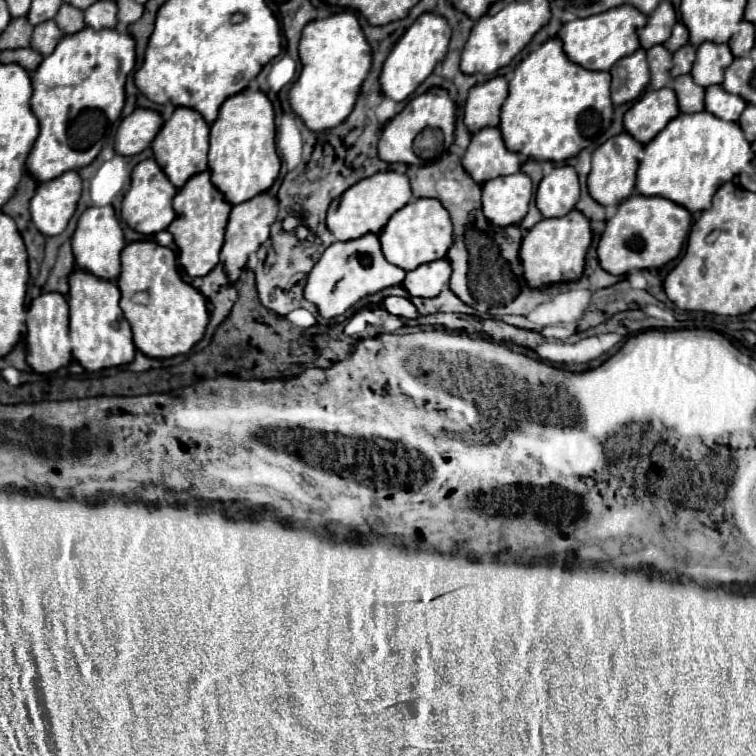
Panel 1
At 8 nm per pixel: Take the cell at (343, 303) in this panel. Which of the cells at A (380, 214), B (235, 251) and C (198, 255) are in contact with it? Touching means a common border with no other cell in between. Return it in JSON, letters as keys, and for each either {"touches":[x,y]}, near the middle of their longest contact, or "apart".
{"A":{"touches":[357,237]},"B":"apart","C":"apart"}

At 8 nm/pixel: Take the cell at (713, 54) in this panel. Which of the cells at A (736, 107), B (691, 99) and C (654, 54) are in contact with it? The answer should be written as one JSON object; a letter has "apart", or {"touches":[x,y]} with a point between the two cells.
{"A":{"touches":[712,84]},"B":{"touches":[695,81]},"C":"apart"}

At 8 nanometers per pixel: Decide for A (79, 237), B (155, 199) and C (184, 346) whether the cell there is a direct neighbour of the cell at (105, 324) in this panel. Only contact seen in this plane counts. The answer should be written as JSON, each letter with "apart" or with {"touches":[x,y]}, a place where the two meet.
{"A":{"touches":[95,275]},"B":"apart","C":{"touches":[125,317]}}

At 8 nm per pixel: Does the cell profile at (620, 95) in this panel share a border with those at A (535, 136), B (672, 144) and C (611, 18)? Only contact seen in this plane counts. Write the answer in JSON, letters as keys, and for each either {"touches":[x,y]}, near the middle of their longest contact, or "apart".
{"A":{"touches":[610,90]},"B":"apart","C":{"touches":[623,57]}}

